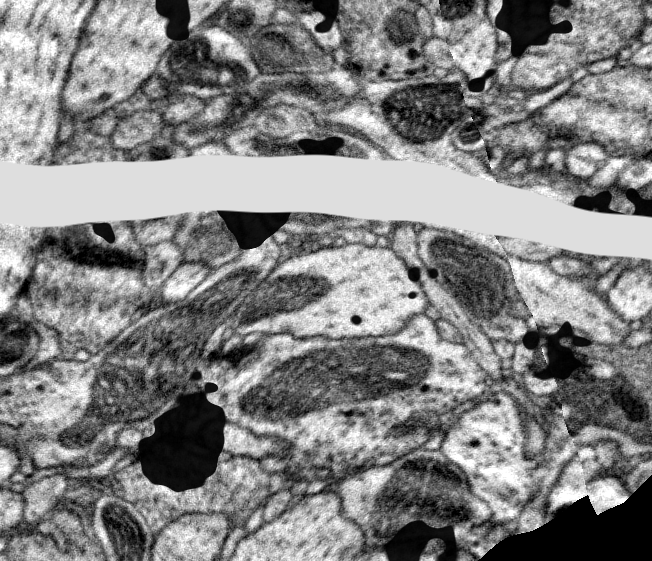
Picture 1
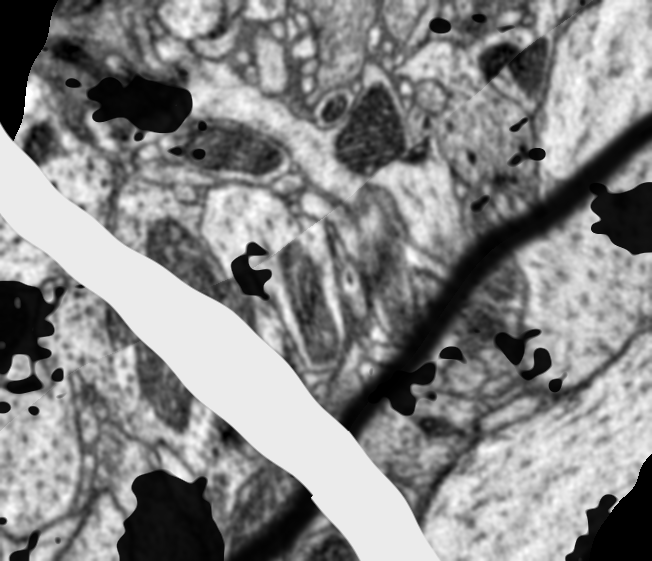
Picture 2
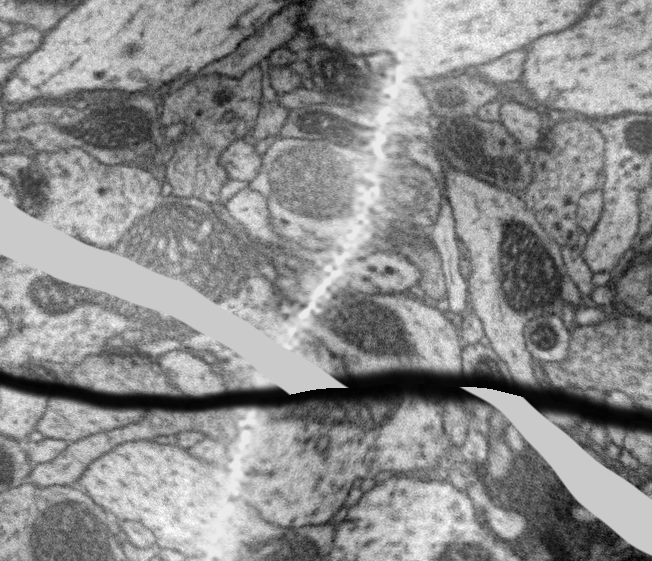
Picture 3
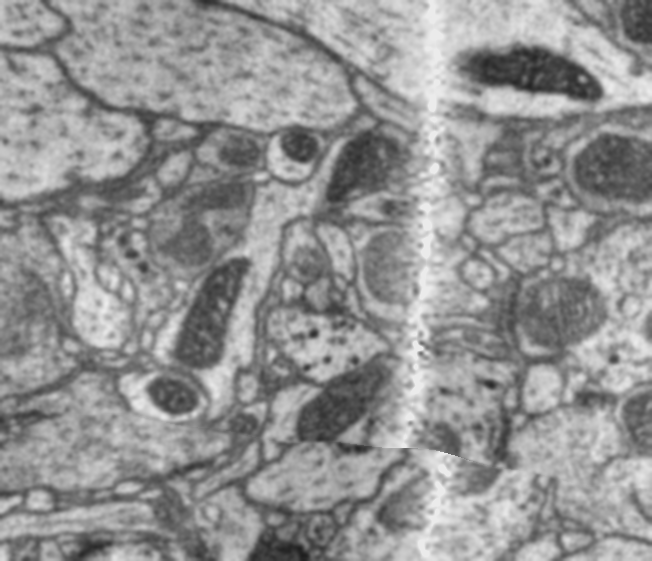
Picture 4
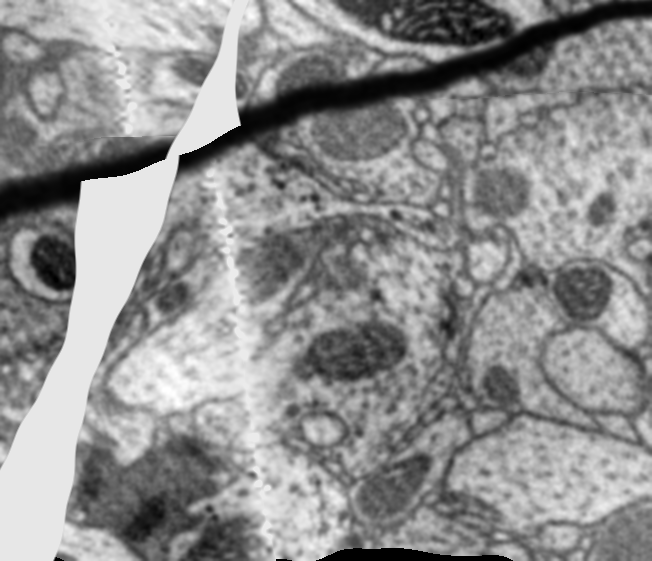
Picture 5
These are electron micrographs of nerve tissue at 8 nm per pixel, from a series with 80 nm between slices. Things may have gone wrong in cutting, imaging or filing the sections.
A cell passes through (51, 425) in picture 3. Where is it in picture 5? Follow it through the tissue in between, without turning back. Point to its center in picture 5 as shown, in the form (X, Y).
(584, 364)

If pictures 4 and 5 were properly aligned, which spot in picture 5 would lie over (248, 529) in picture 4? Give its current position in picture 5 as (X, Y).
(135, 426)

